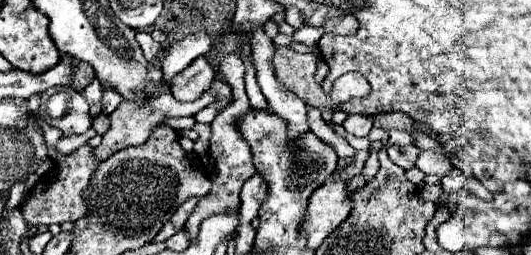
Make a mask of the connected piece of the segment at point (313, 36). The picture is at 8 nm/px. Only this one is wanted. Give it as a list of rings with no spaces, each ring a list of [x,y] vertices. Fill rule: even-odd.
[[[305,25],[305,27],[299,27],[299,29],[293,33],[293,39],[295,39],[297,43],[317,45],[323,33],[325,33],[325,31],[323,31],[321,27],[307,27],[307,25]]]

